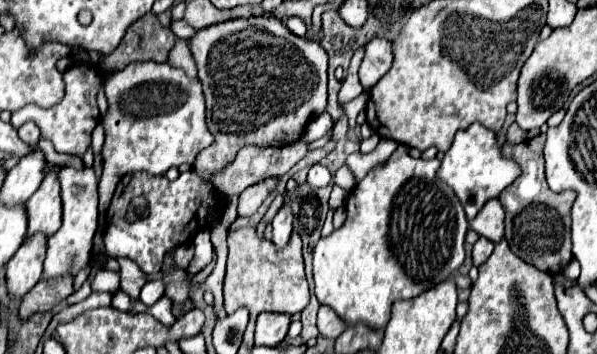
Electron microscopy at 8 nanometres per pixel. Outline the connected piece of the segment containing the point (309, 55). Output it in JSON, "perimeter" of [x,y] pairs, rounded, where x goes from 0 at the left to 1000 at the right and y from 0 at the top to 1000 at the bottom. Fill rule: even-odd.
{"perimeter":[[[424,45],[424,51],[394,51],[394,56],[367,62],[367,68],[357,68],[357,73],[347,73],[347,79],[330,85],[327,102],[313,113],[313,124],[317,124],[317,141],[320,141],[323,164],[327,164],[327,181],[330,181],[330,198],[333,198],[333,226],[337,226],[337,237],[340,237],[340,271],[343,271],[343,294],[347,294],[347,356],[350,356],[353,379],[360,384],[360,401],[357,401],[350,418],[343,418],[340,429],[333,429],[333,441],[330,441],[327,463],[323,463],[323,480],[337,497],[337,508],[347,520],[347,531],[350,531],[353,542],[360,542],[360,548],[363,548],[363,531],[360,531],[357,514],[353,514],[357,492],[377,480],[377,475],[394,452],[394,435],[397,435],[407,412],[420,412],[420,407],[424,407],[424,412],[444,418],[444,412],[451,412],[451,407],[457,407],[457,401],[471,401],[471,407],[501,401],[501,395],[508,390],[511,362],[514,362],[514,350],[521,345],[521,333],[524,333],[528,322],[544,316],[544,305],[548,305],[548,147],[544,147],[544,136],[538,130],[538,119],[534,119],[531,107],[504,107],[504,102],[491,96],[491,90],[477,73],[477,62],[471,62],[471,56],[461,51],[461,45]]]}

